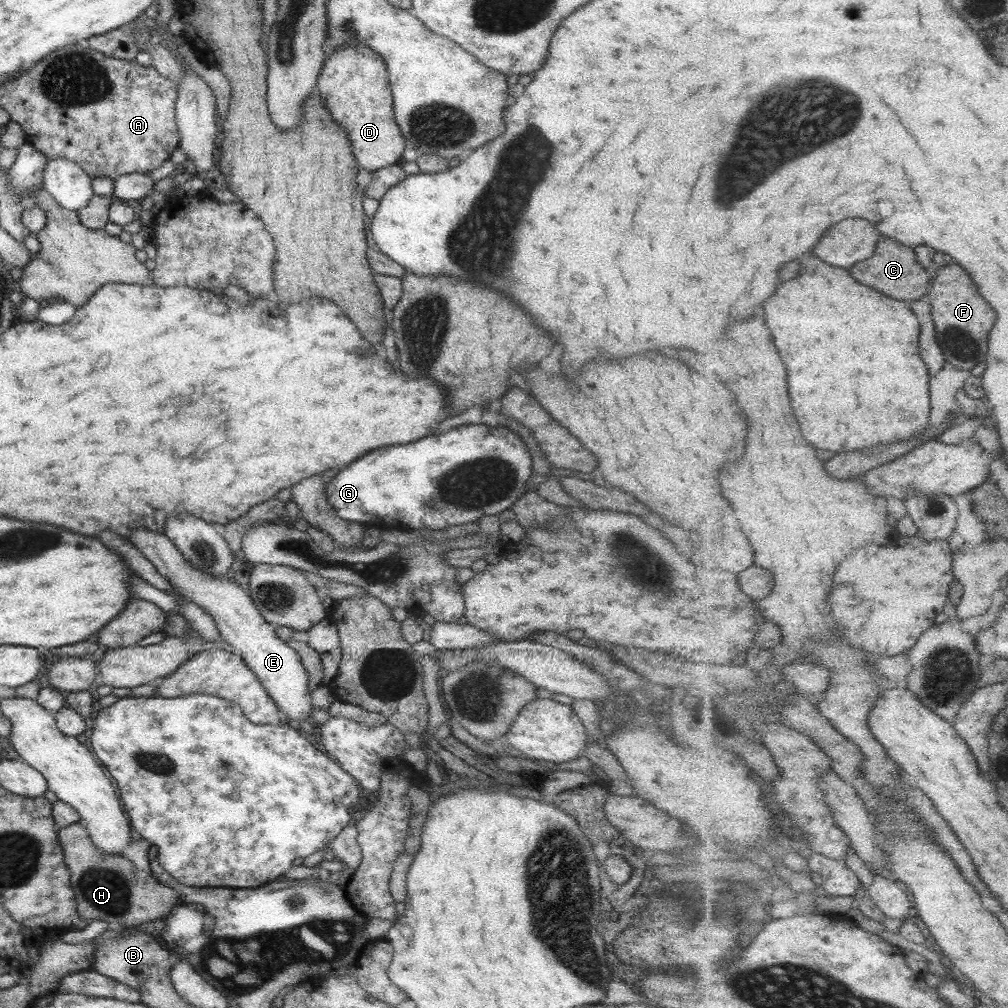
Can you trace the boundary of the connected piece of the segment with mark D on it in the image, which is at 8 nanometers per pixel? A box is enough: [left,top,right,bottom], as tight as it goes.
[316,42,407,173]

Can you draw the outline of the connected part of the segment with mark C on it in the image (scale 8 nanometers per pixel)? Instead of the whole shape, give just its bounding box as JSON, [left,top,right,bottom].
[849,235,934,302]

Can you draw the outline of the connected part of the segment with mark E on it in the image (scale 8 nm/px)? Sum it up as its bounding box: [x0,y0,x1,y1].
[129,530,313,721]

